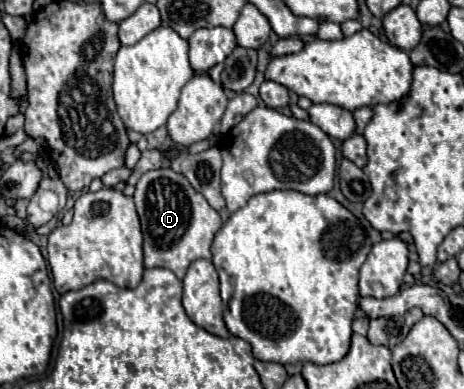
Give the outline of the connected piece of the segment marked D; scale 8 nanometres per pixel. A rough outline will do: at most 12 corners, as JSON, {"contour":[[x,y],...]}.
{"contour":[[172,168],[146,172],[134,202],[146,268],[182,278],[212,258],[222,218]]}

